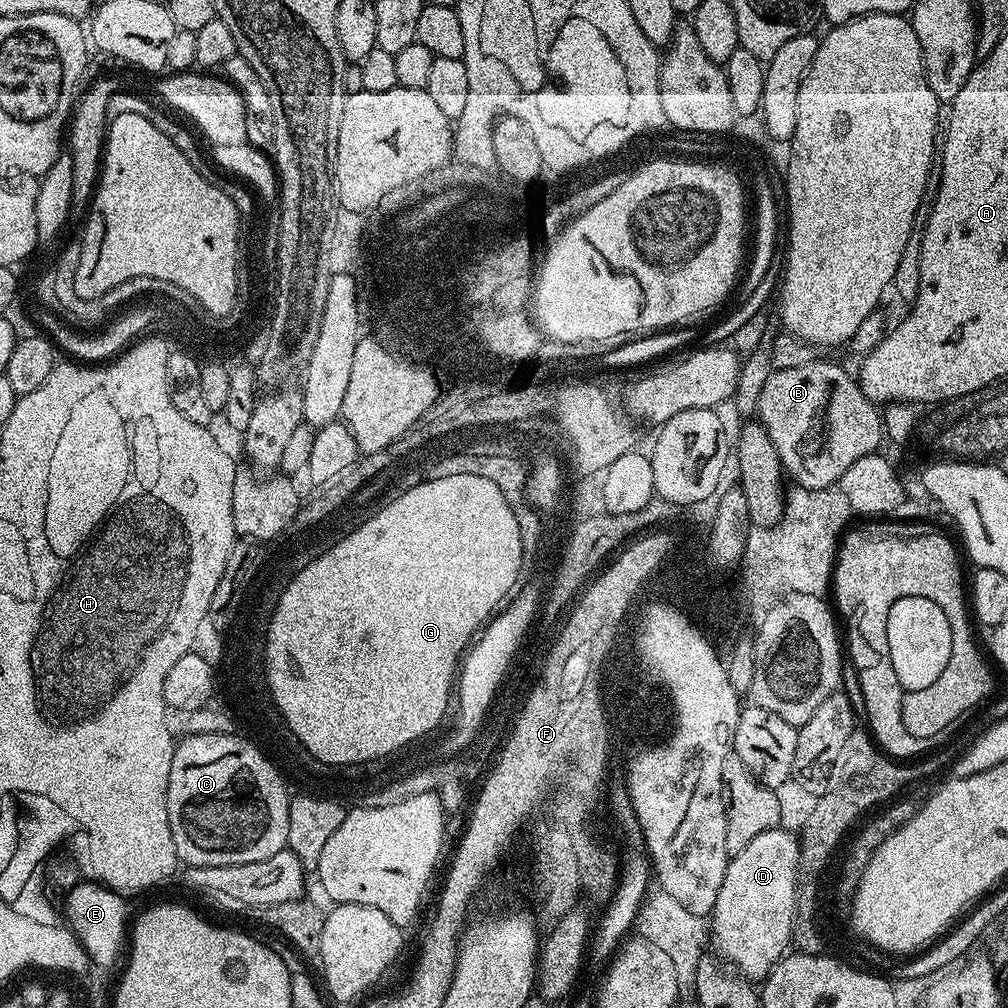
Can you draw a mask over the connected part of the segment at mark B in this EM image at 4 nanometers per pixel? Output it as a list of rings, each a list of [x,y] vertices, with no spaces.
[[[815,359],[796,368],[774,370],[762,388],[757,408],[759,423],[770,434],[785,473],[797,487],[814,491],[835,487],[858,458],[873,455],[885,435],[882,412],[862,394],[857,379],[840,365]]]

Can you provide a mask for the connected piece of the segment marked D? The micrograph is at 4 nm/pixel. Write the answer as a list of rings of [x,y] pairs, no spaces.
[[[771,828],[758,834],[758,838],[754,838],[754,842],[746,846],[746,850],[729,859],[726,878],[722,878],[722,890],[718,890],[718,902],[710,917],[710,944],[716,947],[715,955],[721,961],[729,960],[737,973],[752,982],[763,981],[769,970],[782,959],[792,944],[793,920],[796,919],[800,841],[793,833],[791,836],[786,828]]]

